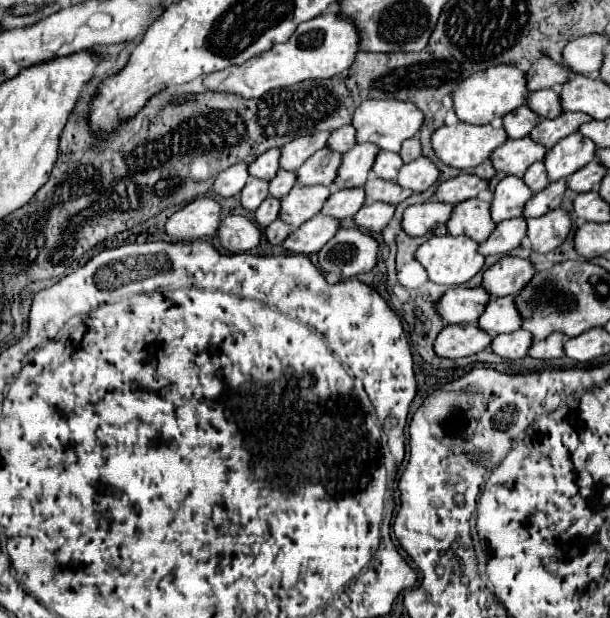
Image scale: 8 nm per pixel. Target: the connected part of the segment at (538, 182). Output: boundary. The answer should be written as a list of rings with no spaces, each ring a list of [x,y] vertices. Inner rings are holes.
[[[535,162],[527,168],[525,176],[523,176],[525,184],[533,190],[533,194],[541,192],[547,184],[549,184],[549,178],[547,178],[547,170],[545,170],[545,164],[543,162]]]

